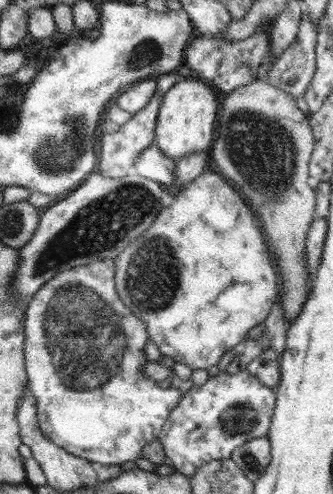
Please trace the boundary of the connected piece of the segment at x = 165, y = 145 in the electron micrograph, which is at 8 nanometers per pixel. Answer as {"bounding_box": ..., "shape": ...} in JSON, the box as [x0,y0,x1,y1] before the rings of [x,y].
{"bounding_box":[154,77,220,159],"shape":[[[188,77],[175,82],[162,99],[155,126],[154,144],[171,159],[201,153],[214,141],[216,117],[220,111],[216,88],[199,78]]]}

